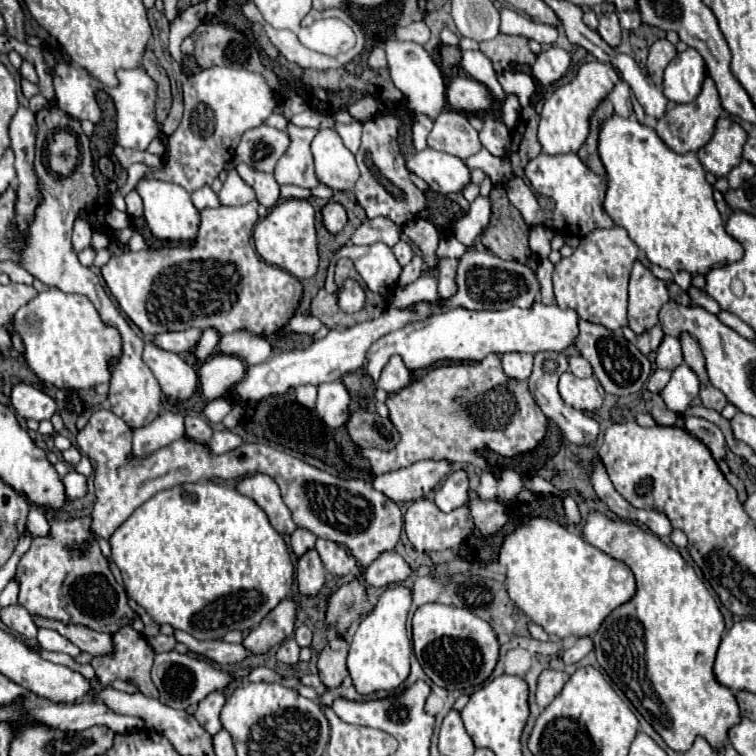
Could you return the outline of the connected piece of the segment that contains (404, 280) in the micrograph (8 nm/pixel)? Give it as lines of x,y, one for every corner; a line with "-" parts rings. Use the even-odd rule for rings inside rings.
417,254
417,256
403,268
403,272
401,272
401,276
399,276
399,286
409,286
413,280
419,278
421,270
423,270
423,258

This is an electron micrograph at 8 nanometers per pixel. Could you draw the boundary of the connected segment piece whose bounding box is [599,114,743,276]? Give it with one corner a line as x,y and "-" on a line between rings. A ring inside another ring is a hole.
615,114
601,126
599,156
609,180
603,206
653,264
673,274
685,270
691,276
705,276
709,268
741,260
743,248
725,232
713,200
713,186
705,180
705,168
693,152
679,156
663,144
653,128

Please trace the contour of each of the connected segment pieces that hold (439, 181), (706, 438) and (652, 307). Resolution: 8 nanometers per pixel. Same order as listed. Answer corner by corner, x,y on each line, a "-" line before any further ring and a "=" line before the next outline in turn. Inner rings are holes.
425,148
407,160
407,168
423,178
431,190
439,194
463,192
471,182
471,170
465,168
465,162
447,152
437,152
=
689,417
685,420
685,428
711,450
715,460
725,458
726,442
718,426
703,418
=
639,260
633,266
629,280
629,314
627,326
635,332
647,332
657,324
661,306
669,300
667,282
655,278

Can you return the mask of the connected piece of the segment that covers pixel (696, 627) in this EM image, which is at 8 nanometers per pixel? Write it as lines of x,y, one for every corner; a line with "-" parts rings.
591,512
585,522
583,536
601,552
625,562
633,570
637,580
635,598
615,608
593,638
599,666
623,690
623,694
631,700
639,714
649,720
649,724
671,750
687,752
697,736
705,736
705,740
709,740
713,748
723,750
723,746
729,742
729,728
737,724
737,720
741,720
741,710
733,692
727,686
719,684
713,674
715,654
725,630
723,614
719,612
715,598
697,578
693,566
687,564
675,548
665,546
655,534
649,534
631,522
609,520
603,514

